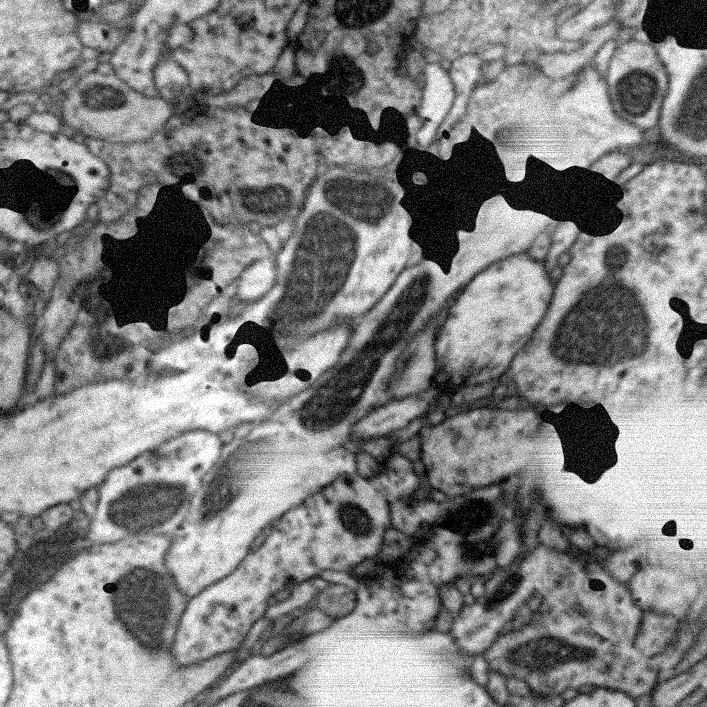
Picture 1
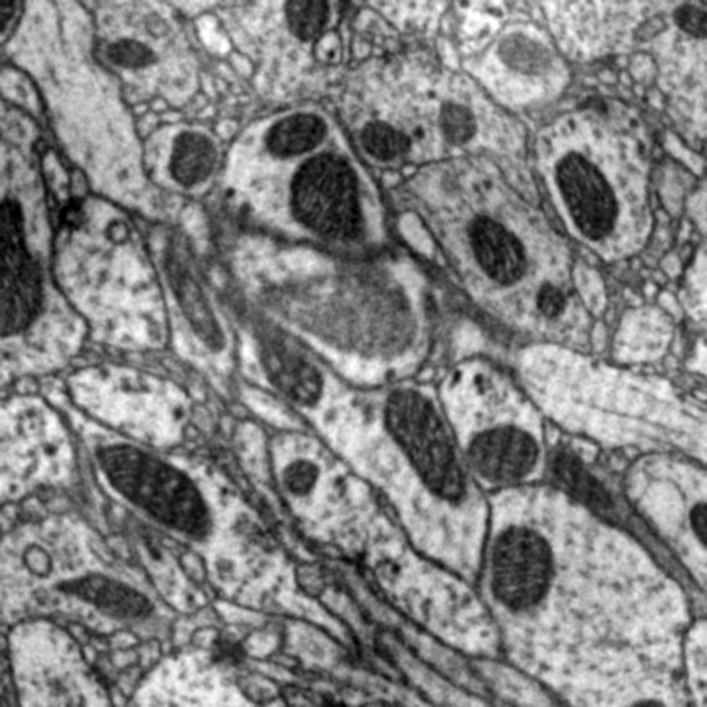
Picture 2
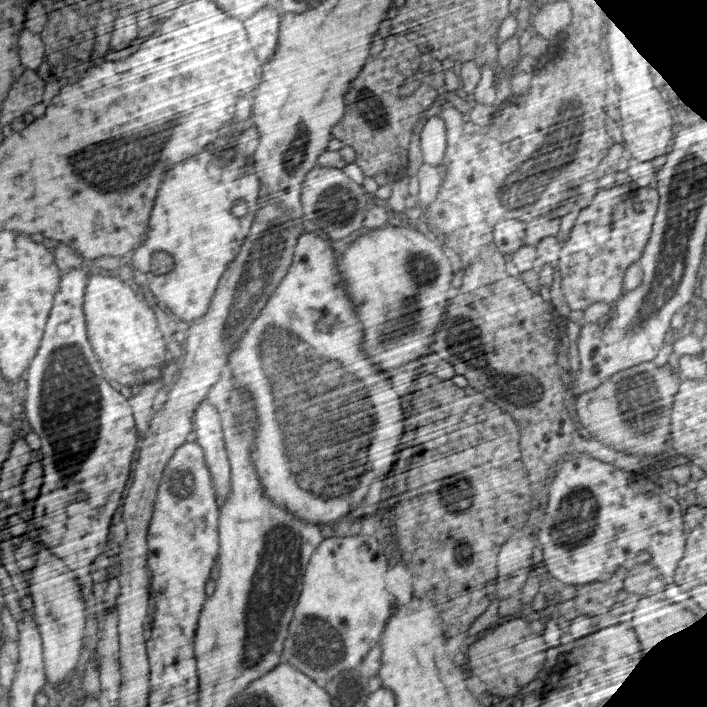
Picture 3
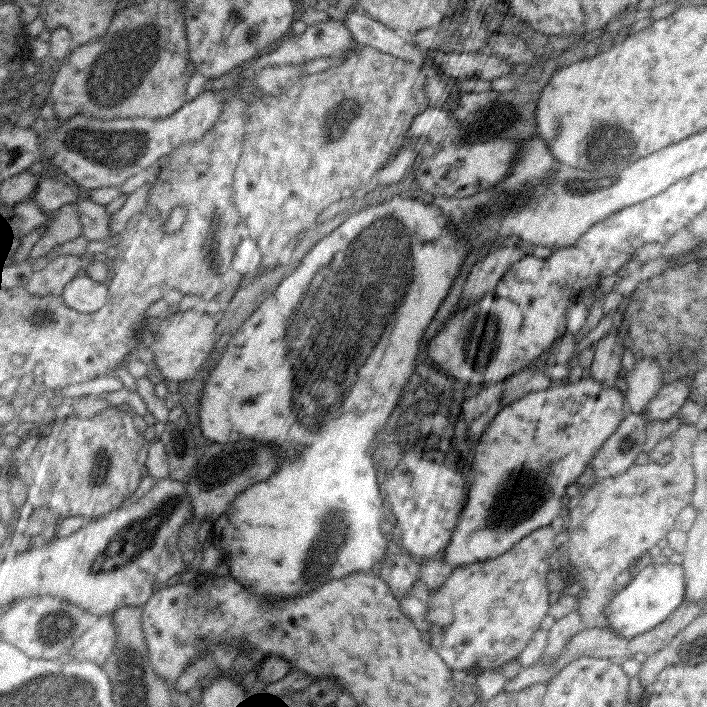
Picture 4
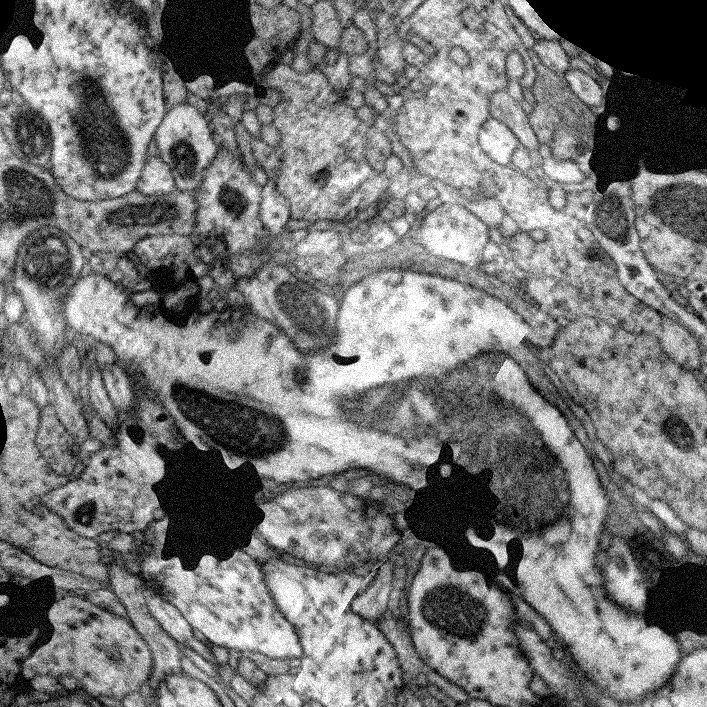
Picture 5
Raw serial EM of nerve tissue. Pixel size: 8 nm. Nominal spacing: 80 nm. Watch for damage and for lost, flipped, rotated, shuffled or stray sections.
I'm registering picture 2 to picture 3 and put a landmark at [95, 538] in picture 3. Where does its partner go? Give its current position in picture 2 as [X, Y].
[281, 571]

